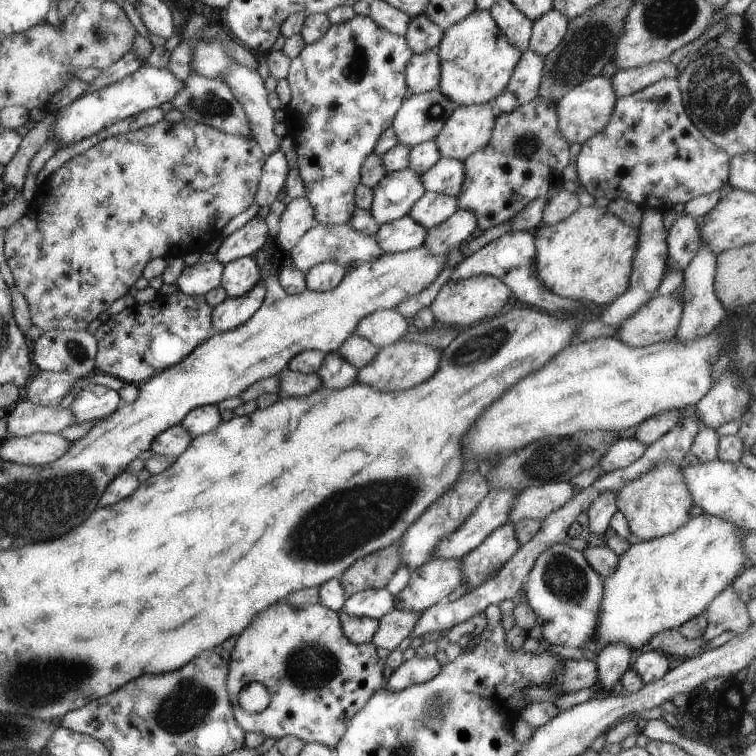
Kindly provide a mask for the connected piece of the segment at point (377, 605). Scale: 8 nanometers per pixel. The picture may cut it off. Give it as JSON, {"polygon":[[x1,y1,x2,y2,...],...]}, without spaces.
{"polygon":[[386,588,364,589,349,596,340,611,349,615,367,616,371,619,380,620,388,611,395,606,395,596]]}

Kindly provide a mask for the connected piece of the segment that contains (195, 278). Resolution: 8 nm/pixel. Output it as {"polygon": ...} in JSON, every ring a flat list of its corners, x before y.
{"polygon":[[215,258,210,262,184,267,176,281,178,291,190,296,205,295,221,284,224,267]]}

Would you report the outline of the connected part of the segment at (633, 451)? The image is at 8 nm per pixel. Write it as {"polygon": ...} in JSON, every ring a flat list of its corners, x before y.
{"polygon":[[634,437,627,439,618,438,601,456,602,459,599,460,598,466,604,473,611,473,612,471,624,468,638,460,646,452,647,446]]}

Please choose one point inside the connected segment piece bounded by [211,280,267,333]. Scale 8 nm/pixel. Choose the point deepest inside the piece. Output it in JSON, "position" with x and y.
{"position":[233,311]}

